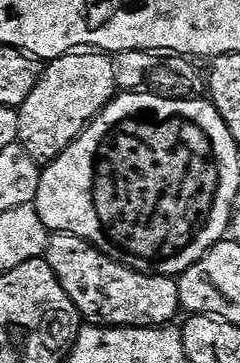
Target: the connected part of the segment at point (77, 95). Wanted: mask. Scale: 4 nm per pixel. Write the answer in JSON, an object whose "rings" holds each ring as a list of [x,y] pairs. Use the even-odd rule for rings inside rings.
{"rings":[[[74,50],[65,56],[60,56],[57,60],[48,61],[42,67],[41,77],[35,90],[31,90],[27,102],[21,104],[17,113],[19,118],[18,141],[21,147],[27,150],[27,154],[31,154],[31,158],[37,160],[38,164],[44,166],[50,164],[55,158],[59,158],[59,154],[63,154],[63,150],[67,150],[71,142],[79,139],[85,127],[112,102],[114,96],[118,95],[118,65],[112,64],[109,60],[112,59],[100,50]]]}

